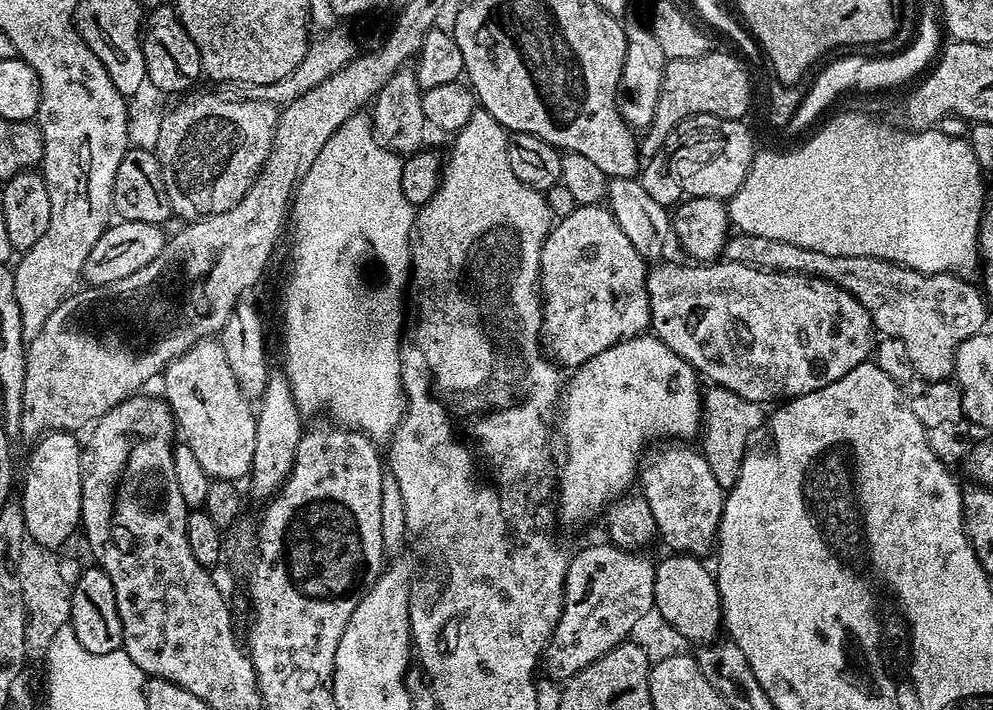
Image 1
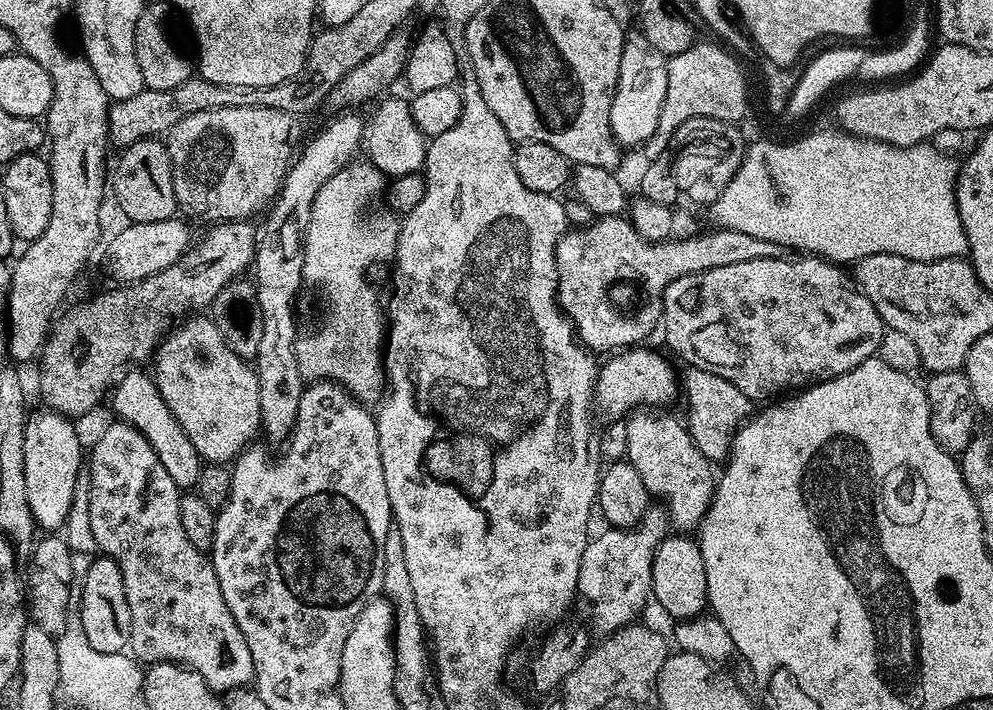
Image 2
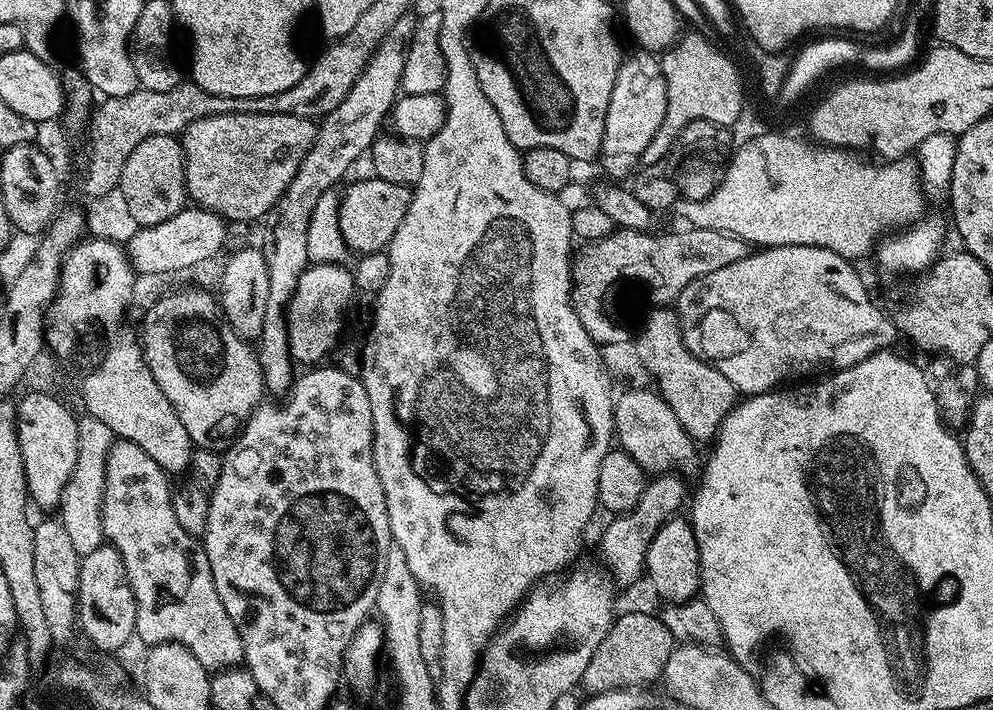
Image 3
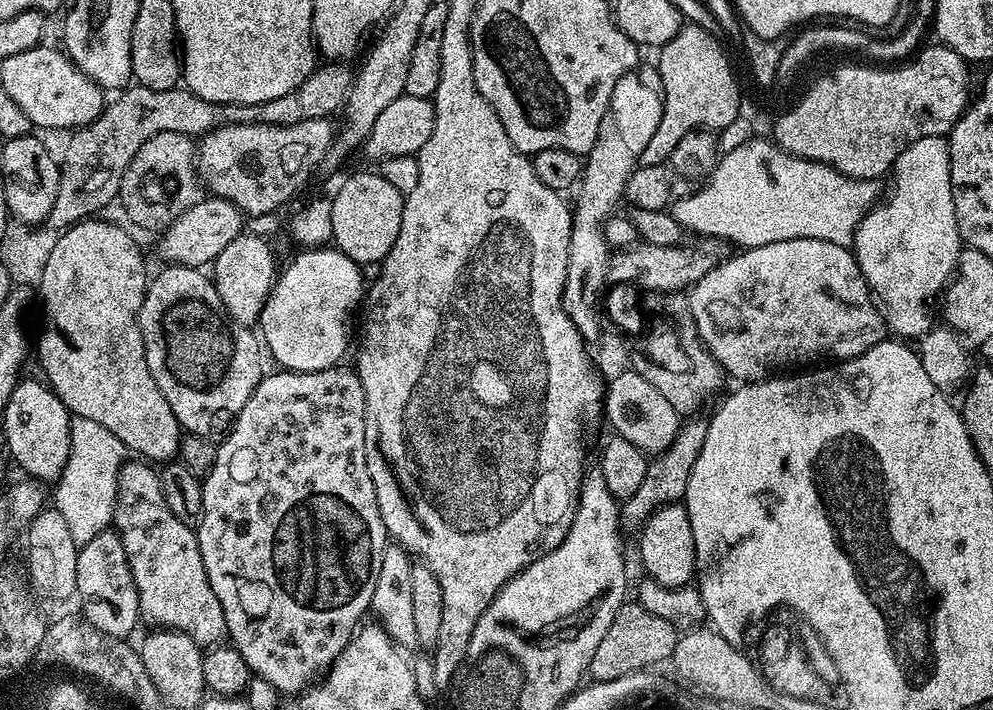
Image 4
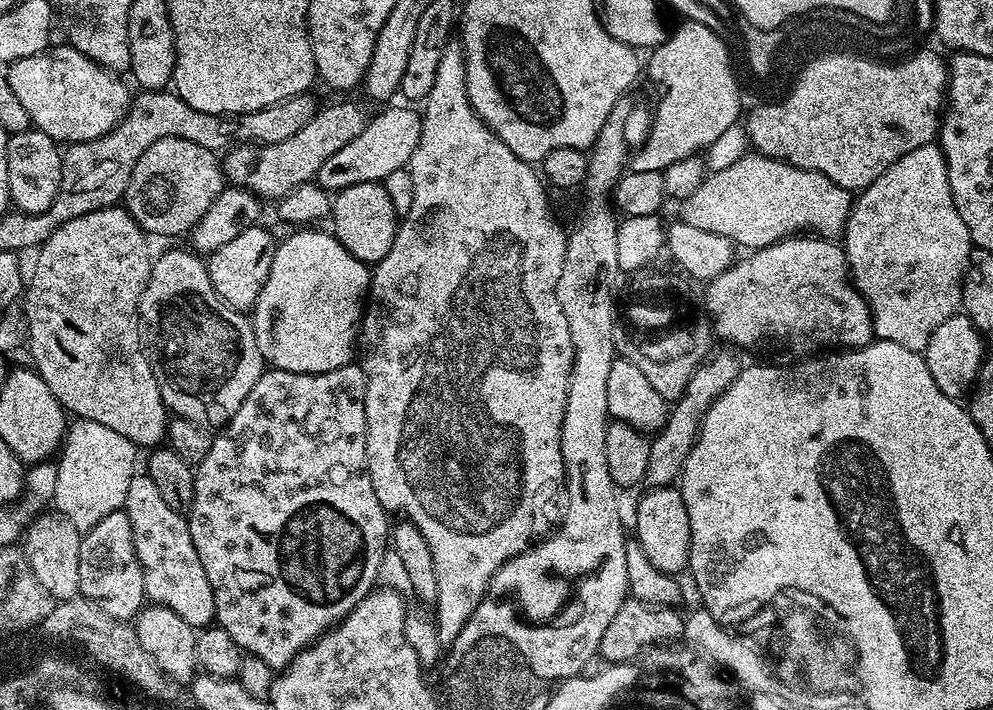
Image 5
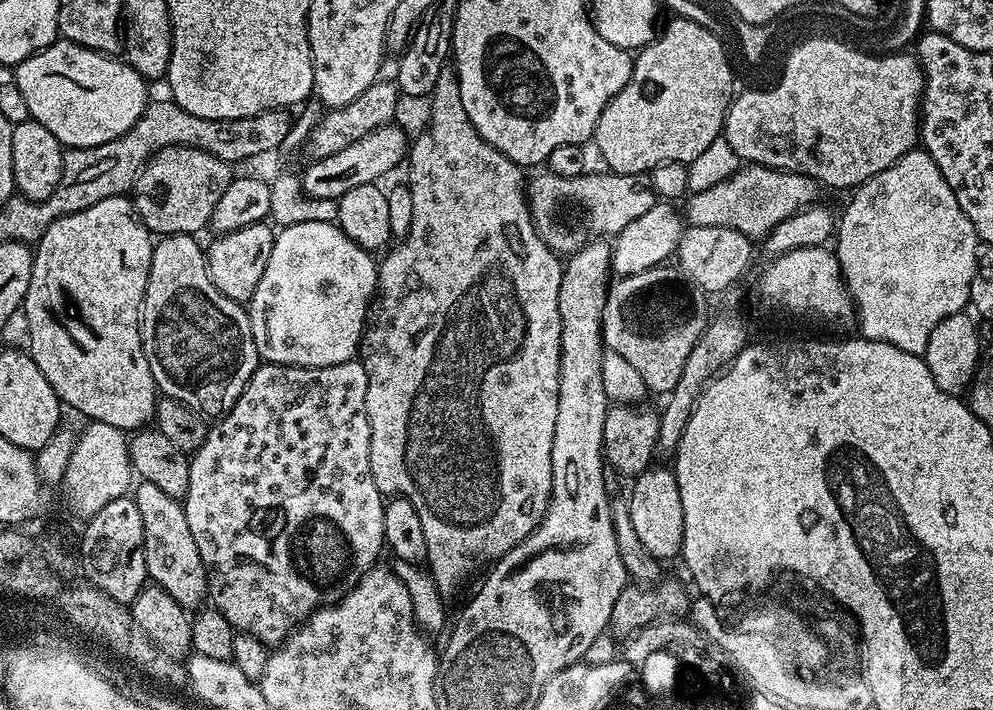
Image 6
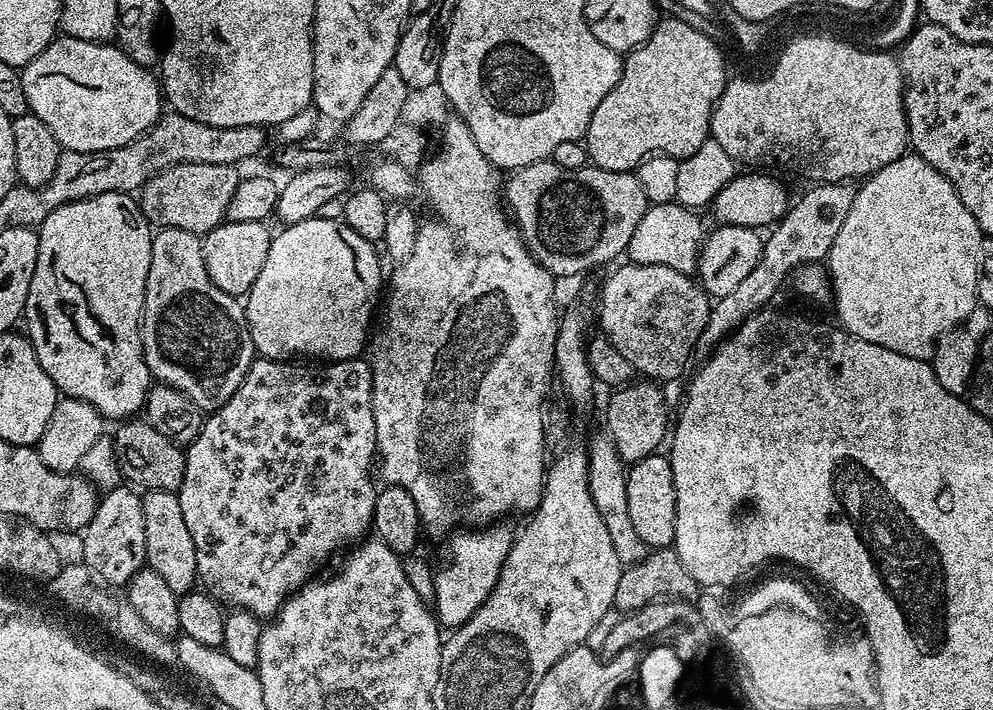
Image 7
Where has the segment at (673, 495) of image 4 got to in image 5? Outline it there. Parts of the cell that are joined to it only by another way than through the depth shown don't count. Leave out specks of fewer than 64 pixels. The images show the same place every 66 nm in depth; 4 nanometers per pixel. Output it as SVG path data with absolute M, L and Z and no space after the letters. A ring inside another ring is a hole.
M720 347L724 348L718 349L717 352L715 349L711 355L701 360L690 382L686 382L686 390L669 407L664 425L660 427L659 432L655 433L644 475L644 484L648 488L667 488L679 481L682 470L686 466L686 458L690 458L690 450L696 444L708 408L714 406L717 398L732 385L734 378L739 374L742 361L735 356L737 353L731 347Z

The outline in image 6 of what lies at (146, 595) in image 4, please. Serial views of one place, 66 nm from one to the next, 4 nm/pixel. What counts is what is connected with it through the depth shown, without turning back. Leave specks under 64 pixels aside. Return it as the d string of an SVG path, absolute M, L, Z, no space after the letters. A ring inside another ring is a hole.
M151 482L137 483L134 499L138 514L142 514L144 557L149 581L162 586L162 590L166 590L166 594L170 594L170 598L177 600L182 607L199 609L208 596L208 575L202 566L202 554L198 554L198 546L194 546L194 537L190 535L183 503L170 498L170 494L158 490L158 486L153 486Z

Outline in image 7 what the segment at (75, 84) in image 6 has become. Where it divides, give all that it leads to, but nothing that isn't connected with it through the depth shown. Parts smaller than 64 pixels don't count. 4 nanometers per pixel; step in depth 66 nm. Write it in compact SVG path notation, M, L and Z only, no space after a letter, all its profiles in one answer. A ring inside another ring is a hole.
M57 35L55 40L20 72L22 90L26 90L28 112L50 126L61 149L69 152L105 152L126 146L155 126L162 115L162 89L149 69L138 66L115 43L86 42L82 38Z

